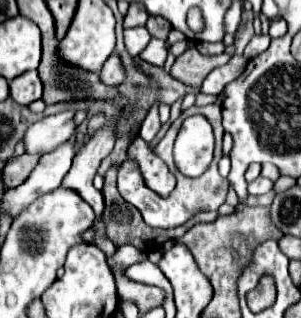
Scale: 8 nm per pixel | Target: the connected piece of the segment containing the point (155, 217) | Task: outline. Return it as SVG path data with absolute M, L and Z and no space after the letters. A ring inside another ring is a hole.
M210 104L210 106L190 106L188 110L184 110L184 112L178 116L178 120L172 122L172 126L168 128L166 136L164 136L164 138L156 144L156 148L154 148L154 152L168 164L170 172L172 172L172 174L176 176L176 180L178 180L176 188L172 190L172 194L168 197L161 197L150 190L148 186L144 186L142 174L140 174L138 166L136 166L132 160L126 160L126 162L120 166L120 172L118 172L118 190L120 190L122 198L124 198L126 202L130 202L132 206L136 206L136 208L140 210L144 222L146 222L148 226L152 226L152 228L176 228L176 226L182 226L182 224L184 224L186 220L190 220L196 212L218 210L218 208L224 204L224 200L226 200L226 194L228 194L228 180L222 178L220 172L218 172L218 162L220 162L220 158L222 158L222 152L216 152L216 154L214 154L214 162L210 164L210 168L208 168L202 176L198 176L198 178L186 178L186 176L174 166L174 162L172 162L172 160L174 160L174 158L172 158L172 146L174 146L176 134L178 134L178 130L180 130L180 124L182 124L188 116L192 116L192 114L206 114L206 118L210 120L212 128L216 128L218 132L224 134L224 126L222 126L222 118L220 118L220 106L216 106L216 104Z

